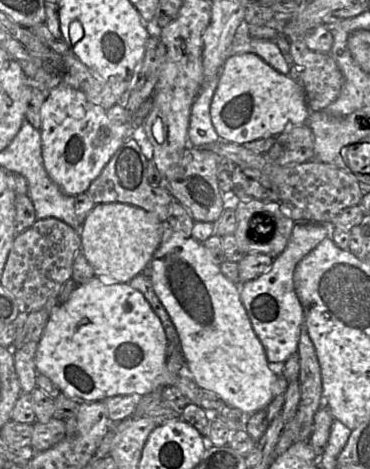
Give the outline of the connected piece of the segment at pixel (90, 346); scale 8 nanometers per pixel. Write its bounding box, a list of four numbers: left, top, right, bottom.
[35,277,200,403]

